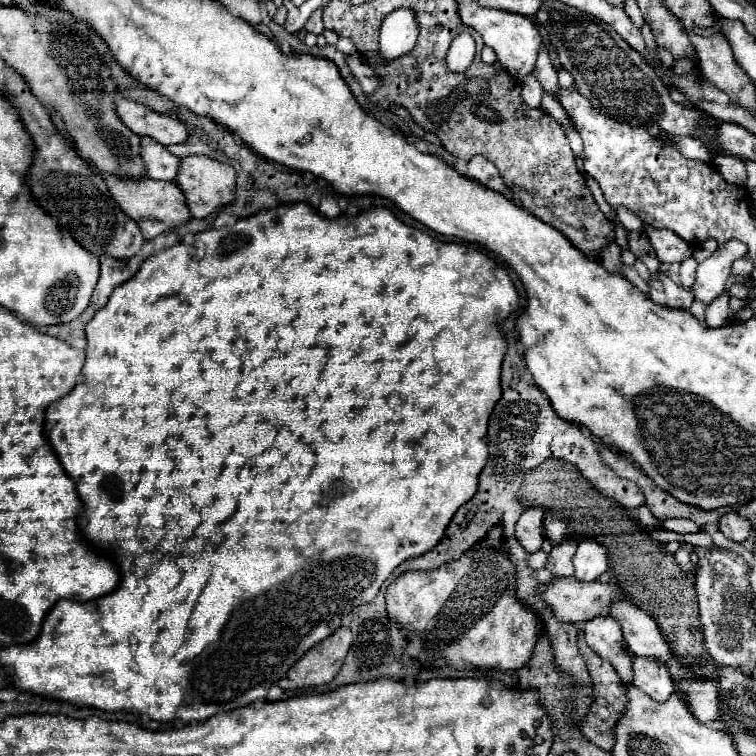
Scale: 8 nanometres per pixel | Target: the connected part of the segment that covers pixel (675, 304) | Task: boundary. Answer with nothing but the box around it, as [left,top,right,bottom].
[661,274,695,310]

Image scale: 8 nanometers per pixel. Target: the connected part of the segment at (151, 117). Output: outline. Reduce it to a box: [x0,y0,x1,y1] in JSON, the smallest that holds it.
[117,98,189,146]

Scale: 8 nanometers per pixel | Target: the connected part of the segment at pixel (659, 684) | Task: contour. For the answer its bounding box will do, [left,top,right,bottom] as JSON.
[633,656,673,702]

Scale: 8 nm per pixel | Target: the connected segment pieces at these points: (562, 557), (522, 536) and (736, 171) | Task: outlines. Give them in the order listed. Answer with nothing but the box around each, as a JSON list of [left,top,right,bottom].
[[545,540,577,578],[517,508,545,552],[713,154,747,184]]

